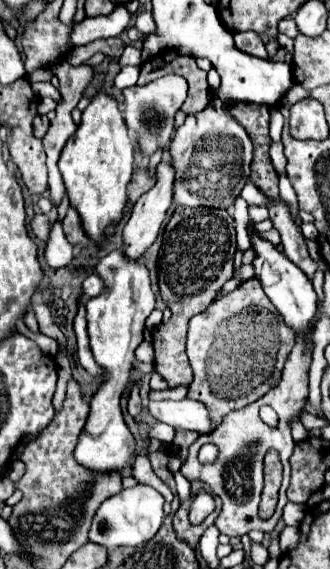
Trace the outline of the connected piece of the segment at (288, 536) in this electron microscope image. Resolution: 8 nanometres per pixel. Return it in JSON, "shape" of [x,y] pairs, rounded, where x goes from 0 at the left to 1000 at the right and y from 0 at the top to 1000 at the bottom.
{"shape":[[[867,924],[845,940],[848,963],[858,972],[888,967],[906,949],[906,926]]]}

